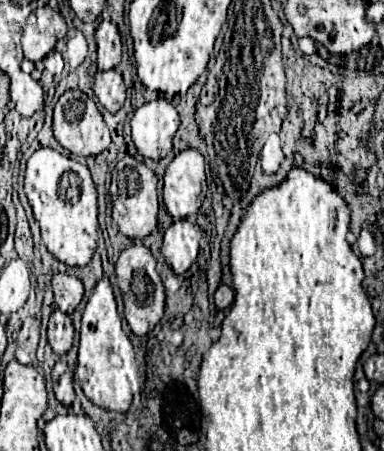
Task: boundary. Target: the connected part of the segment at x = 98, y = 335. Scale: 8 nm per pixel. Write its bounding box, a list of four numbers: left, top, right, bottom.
[74,277,143,413]

